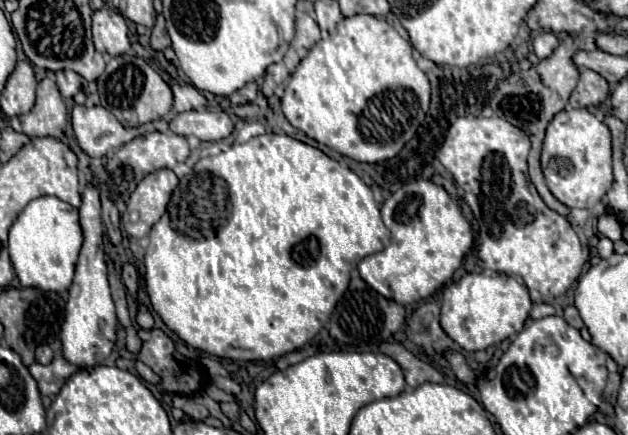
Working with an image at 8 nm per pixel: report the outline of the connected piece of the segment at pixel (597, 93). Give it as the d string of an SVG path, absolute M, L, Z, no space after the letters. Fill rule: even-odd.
M583 68L581 70L581 76L579 76L579 84L573 92L577 104L581 108L587 108L587 106L595 106L599 102L603 102L609 94L609 84L603 76L599 76L597 72L593 70L587 70Z

